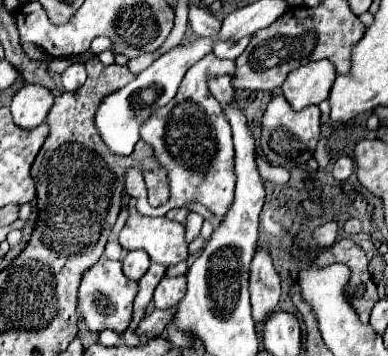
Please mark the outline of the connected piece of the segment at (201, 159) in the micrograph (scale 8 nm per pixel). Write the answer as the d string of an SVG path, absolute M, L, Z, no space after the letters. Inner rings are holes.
M214 54L204 56L196 64L190 66L186 72L178 94L172 102L164 108L156 110L152 118L144 124L142 140L154 148L158 162L168 170L170 176L170 200L164 206L152 208L148 204L148 192L144 178L138 168L130 168L126 174L126 192L138 200L140 214L146 216L164 216L172 208L182 208L186 202L196 200L204 204L212 214L226 214L228 206L232 204L232 190L234 190L234 146L232 146L232 132L230 124L208 90L208 82L214 76L232 76L234 62L220 60Z

